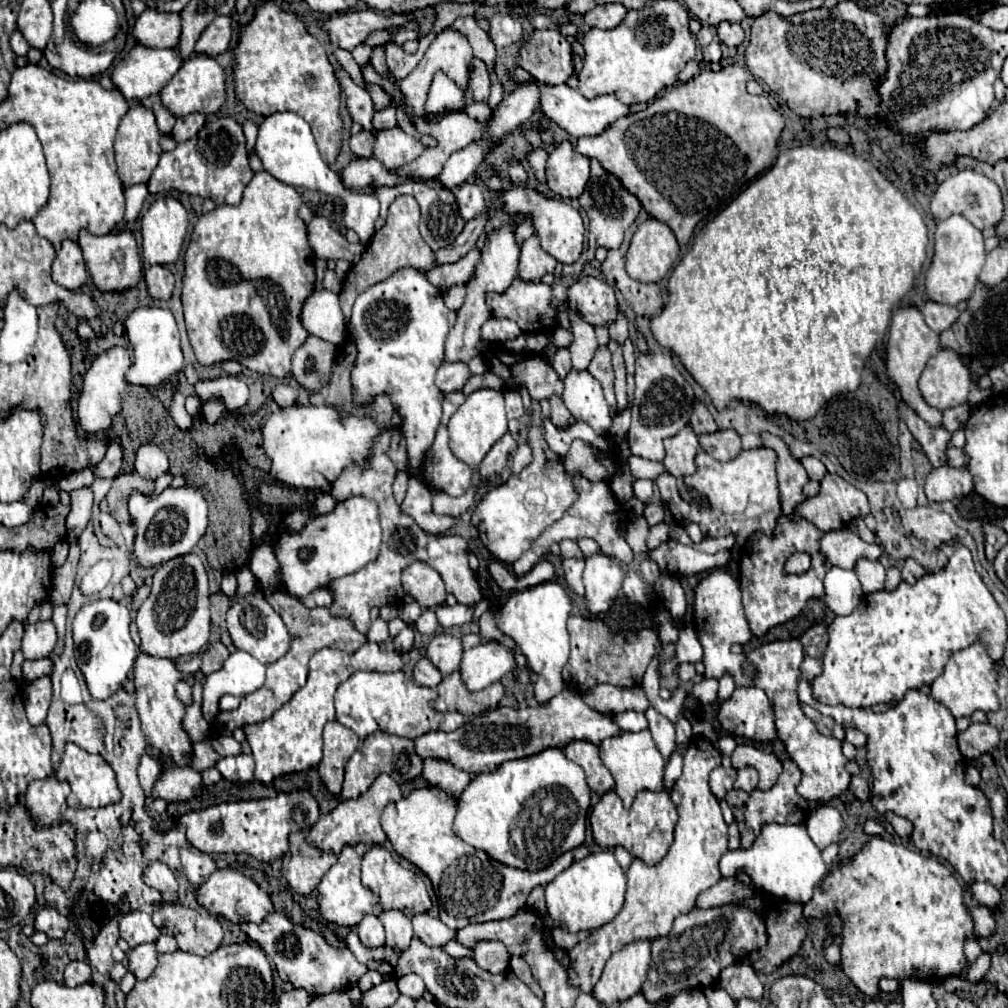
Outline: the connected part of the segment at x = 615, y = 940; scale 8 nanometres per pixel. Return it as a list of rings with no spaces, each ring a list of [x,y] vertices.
[[[696,739],[688,745],[682,775],[676,779],[670,791],[672,801],[678,805],[680,817],[674,829],[674,841],[666,857],[654,867],[646,865],[640,859],[634,859],[626,871],[628,889],[622,911],[616,915],[616,919],[612,919],[612,923],[594,929],[588,939],[580,941],[570,951],[570,983],[578,985],[582,991],[594,989],[606,961],[614,951],[636,939],[656,939],[668,935],[674,919],[696,907],[696,895],[720,881],[718,861],[728,851],[728,825],[724,823],[720,801],[716,795],[712,795],[708,785],[710,771],[718,765],[720,751],[710,741]]]

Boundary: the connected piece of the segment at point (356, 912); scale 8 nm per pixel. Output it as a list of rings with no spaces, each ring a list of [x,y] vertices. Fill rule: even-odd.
[[[350,845],[342,849],[336,865],[332,865],[330,871],[322,877],[318,885],[318,905],[324,919],[346,927],[358,925],[364,919],[364,915],[380,915],[384,911],[380,907],[380,897],[360,883],[360,857]]]

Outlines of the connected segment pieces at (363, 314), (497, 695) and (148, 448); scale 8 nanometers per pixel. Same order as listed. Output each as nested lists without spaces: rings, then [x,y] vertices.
[[[412,267],[360,293],[348,321],[348,337],[358,349],[358,359],[352,369],[354,401],[368,405],[378,393],[390,395],[394,409],[404,417],[400,431],[406,439],[412,475],[418,471],[440,425],[442,393],[434,383],[434,375],[444,361],[444,339],[454,327],[454,321],[456,311],[444,305],[440,289]]]
[[[458,671],[444,677],[442,683],[436,687],[436,691],[438,691],[438,699],[432,701],[434,709],[460,711],[464,715],[478,715],[488,709],[494,709],[504,697],[502,683],[492,683],[482,691],[468,691]]]
[[[152,443],[140,445],[140,449],[136,451],[136,473],[144,479],[156,479],[164,471],[168,471],[166,453]]]

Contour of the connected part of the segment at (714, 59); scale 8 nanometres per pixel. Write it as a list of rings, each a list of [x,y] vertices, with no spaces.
[[[712,41],[708,46],[702,49],[703,57],[709,63],[719,63],[722,58],[720,42]]]

